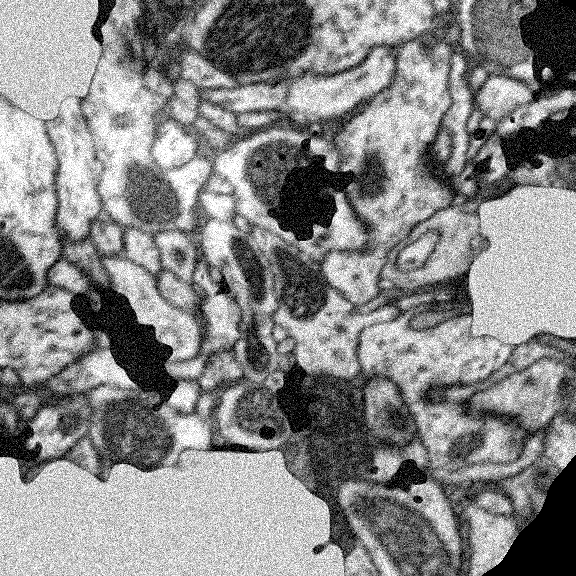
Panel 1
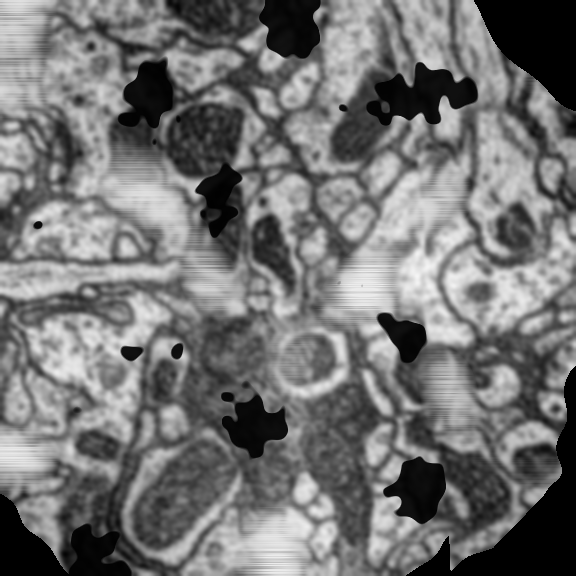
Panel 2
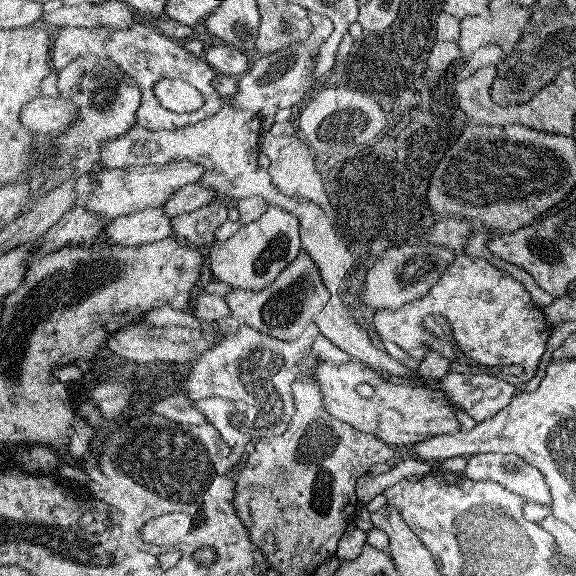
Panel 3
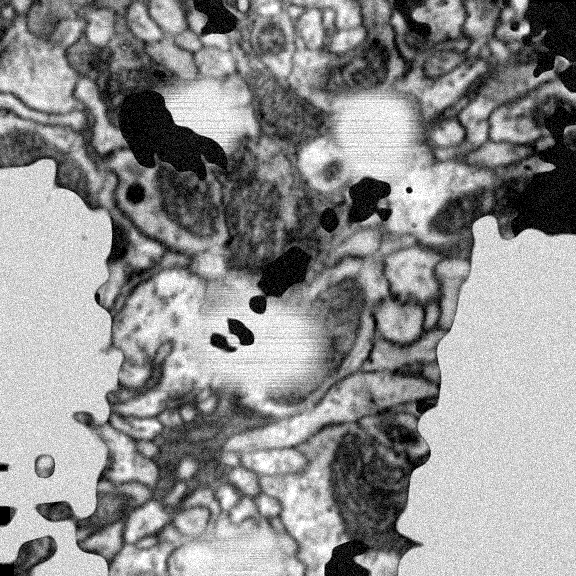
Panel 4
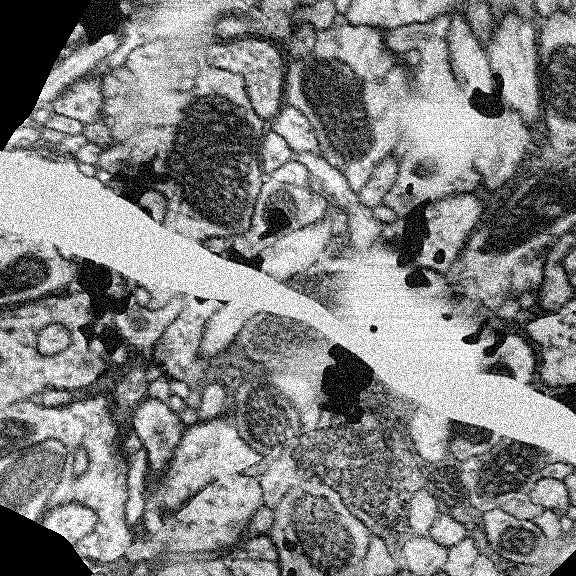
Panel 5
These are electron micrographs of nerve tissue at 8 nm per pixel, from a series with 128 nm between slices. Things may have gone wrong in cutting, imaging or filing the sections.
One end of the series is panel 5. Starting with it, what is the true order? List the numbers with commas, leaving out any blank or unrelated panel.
5, 4, 3, 2, 1

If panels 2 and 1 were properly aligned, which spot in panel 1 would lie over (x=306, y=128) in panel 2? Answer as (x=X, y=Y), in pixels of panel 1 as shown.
(x=180, y=173)

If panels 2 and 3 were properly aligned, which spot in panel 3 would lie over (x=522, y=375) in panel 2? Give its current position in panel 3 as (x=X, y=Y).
(x=209, y=15)

